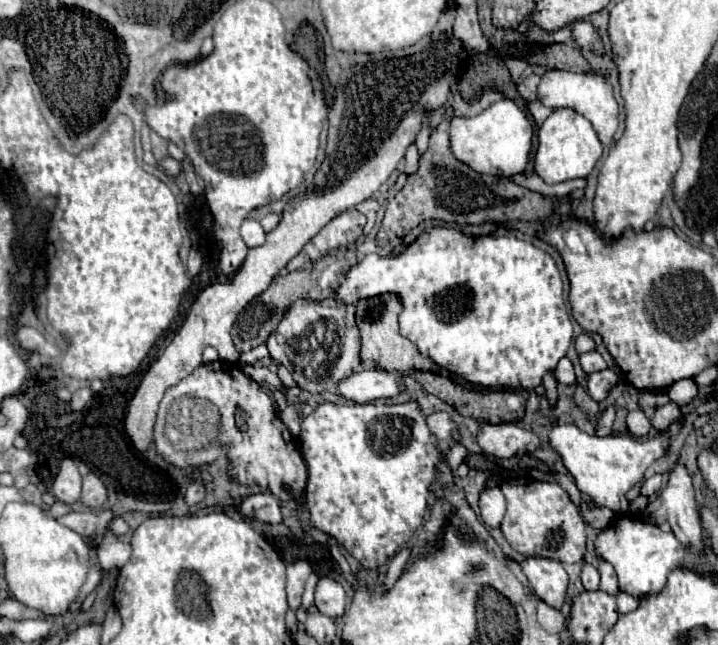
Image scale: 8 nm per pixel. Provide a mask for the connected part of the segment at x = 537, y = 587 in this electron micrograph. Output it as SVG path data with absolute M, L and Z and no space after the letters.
M527 558L523 572L533 592L553 608L561 608L567 594L569 576L559 560L551 558Z

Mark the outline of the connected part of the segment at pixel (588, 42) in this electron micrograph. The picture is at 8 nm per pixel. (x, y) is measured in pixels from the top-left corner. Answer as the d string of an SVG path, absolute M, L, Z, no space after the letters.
M589 20L573 22L572 32L575 41L581 48L595 51L596 54L604 53L602 39Z

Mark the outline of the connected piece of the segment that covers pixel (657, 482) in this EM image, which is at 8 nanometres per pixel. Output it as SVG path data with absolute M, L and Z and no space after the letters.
M655 474L653 478L647 478L643 482L643 486L641 486L641 496L647 496L647 498L655 496L655 492L661 488L661 482L663 482L663 476L661 474Z

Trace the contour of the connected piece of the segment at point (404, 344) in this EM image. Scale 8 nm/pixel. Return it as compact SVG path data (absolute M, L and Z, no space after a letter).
M383 294L383 296L373 296L373 298L365 298L357 302L357 326L361 330L361 360L373 360L377 362L379 368L387 370L387 372L403 372L409 374L411 370L431 370L440 374L441 368L435 366L435 362L431 362L431 358L423 356L417 346L403 338L399 332L399 314L403 310L403 304L399 300L399 296L395 294Z

